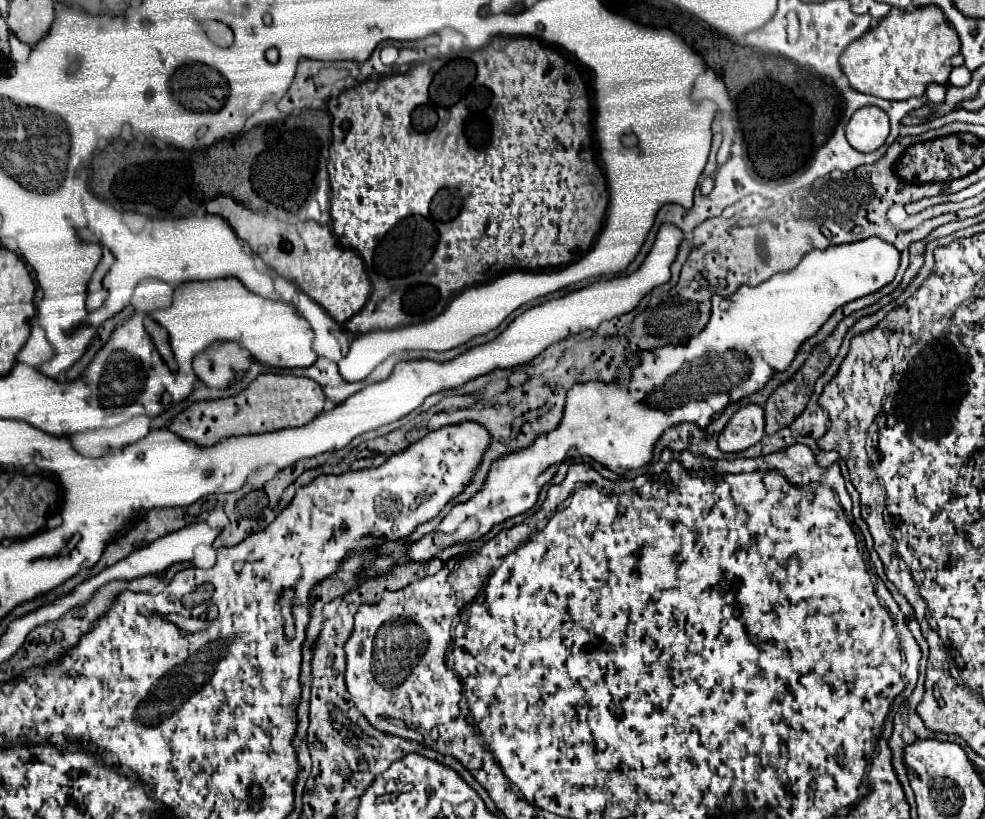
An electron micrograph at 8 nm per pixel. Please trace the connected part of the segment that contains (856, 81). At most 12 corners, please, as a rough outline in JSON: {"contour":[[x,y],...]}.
{"contour":[[930,4],[892,8],[844,50],[854,90],[886,100],[946,84],[958,34]]}

